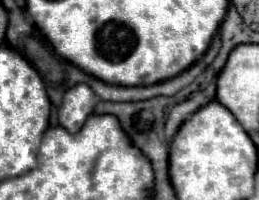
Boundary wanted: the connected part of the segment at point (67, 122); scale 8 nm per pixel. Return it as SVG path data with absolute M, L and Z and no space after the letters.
M80 83L72 89L68 89L64 93L64 101L62 107L58 111L58 121L60 125L68 131L68 133L76 133L80 131L80 127L84 125L84 121L88 119L88 115L94 111L98 97L94 95L94 91Z

